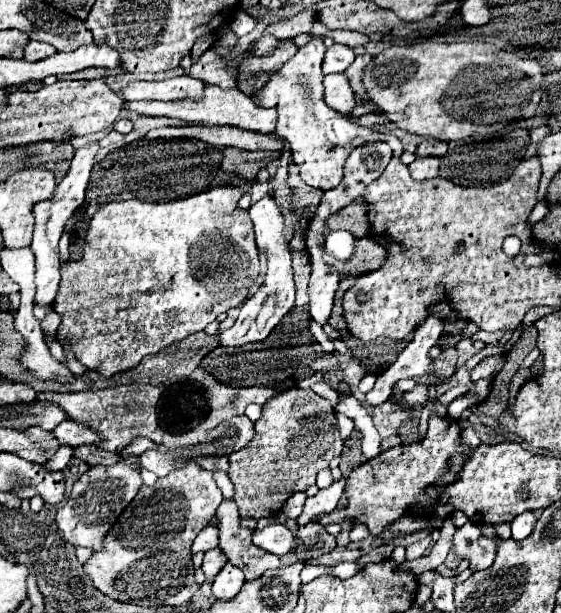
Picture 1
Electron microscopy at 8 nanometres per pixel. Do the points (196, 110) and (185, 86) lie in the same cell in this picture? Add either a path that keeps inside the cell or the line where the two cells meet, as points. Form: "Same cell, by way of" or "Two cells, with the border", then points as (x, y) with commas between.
Two cells, with the border (127, 102), (142, 100), (167, 102), (180, 101), (181, 99), (186, 98), (199, 100), (203, 96), (206, 84)

